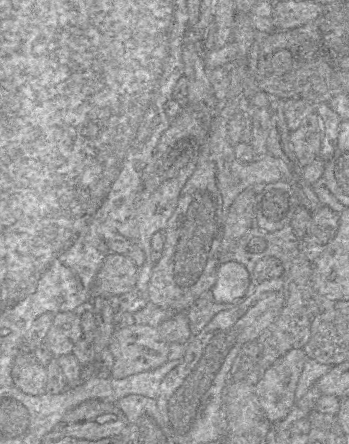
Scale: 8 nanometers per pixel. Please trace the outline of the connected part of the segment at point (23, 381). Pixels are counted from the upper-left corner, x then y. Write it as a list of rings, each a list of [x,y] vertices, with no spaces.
[[[20,350],[11,376],[15,386],[25,394],[39,396],[46,393],[47,370],[36,360],[33,353]]]

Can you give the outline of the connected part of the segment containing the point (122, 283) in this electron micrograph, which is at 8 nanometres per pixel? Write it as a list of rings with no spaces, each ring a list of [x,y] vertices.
[[[108,253],[94,280],[91,299],[117,297],[129,292],[136,284],[138,269],[127,255]]]

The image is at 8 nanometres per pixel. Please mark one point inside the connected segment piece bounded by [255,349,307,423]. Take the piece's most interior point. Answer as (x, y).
(275, 391)

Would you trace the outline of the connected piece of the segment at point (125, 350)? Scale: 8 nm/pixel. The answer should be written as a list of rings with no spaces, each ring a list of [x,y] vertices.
[[[133,324],[115,331],[108,345],[114,357],[110,377],[123,379],[162,366],[168,361],[170,344],[148,325]]]

